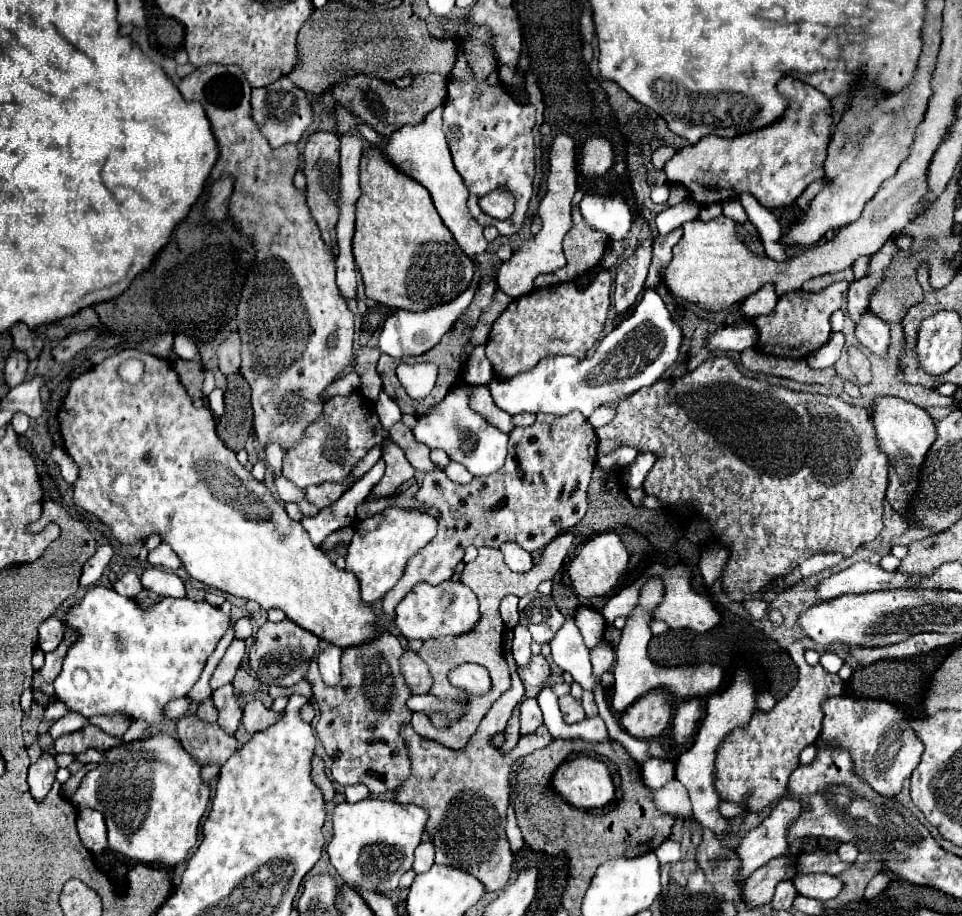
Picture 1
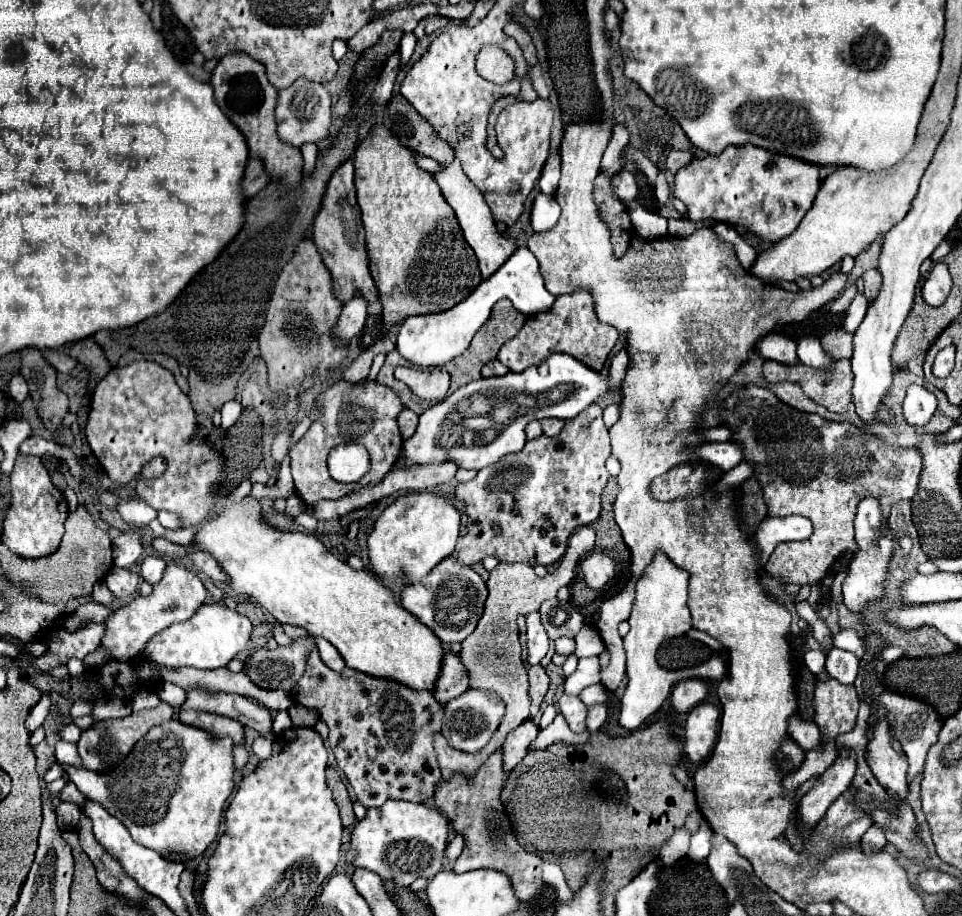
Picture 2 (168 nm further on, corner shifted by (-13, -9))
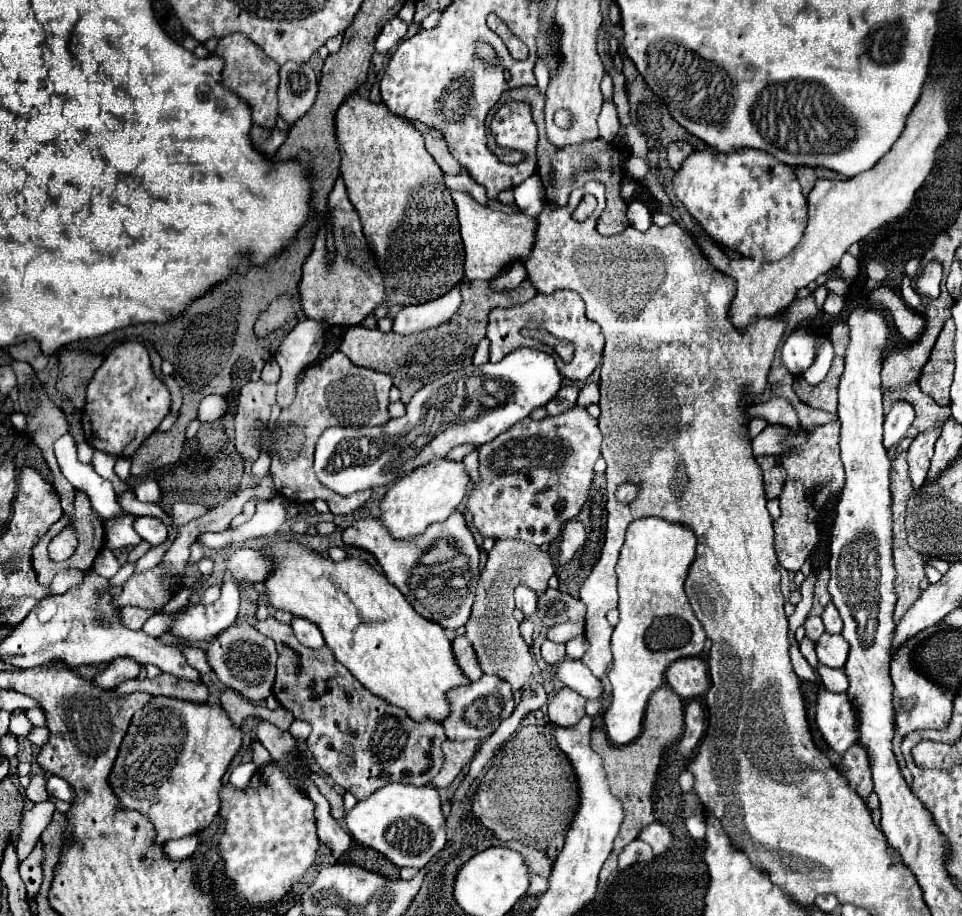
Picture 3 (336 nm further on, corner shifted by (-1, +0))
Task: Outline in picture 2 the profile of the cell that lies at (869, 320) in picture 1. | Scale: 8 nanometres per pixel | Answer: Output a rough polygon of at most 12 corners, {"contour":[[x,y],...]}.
{"contour":[[909,387],[903,417],[909,425],[927,425],[937,399],[925,387]]}

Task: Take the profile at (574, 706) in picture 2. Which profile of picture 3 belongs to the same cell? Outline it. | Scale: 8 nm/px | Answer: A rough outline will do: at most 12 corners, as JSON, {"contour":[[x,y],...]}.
{"contour":[[567,686],[547,706],[549,720],[575,726],[585,716],[585,698]]}

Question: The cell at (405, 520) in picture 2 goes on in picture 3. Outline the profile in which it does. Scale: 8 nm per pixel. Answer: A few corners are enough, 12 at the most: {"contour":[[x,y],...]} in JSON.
{"contour":[[435,458],[395,482],[379,520],[397,540],[443,522],[469,492],[461,462]]}

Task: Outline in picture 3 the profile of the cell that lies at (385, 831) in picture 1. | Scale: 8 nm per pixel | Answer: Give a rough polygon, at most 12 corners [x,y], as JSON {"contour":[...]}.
{"contour":[[391,782],[345,816],[399,868],[445,846],[433,786]]}

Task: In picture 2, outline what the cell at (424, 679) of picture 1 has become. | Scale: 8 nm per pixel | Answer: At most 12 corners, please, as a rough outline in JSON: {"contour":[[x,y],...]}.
{"contour":[[447,653],[435,699],[445,705],[469,689],[469,673],[457,653]]}

